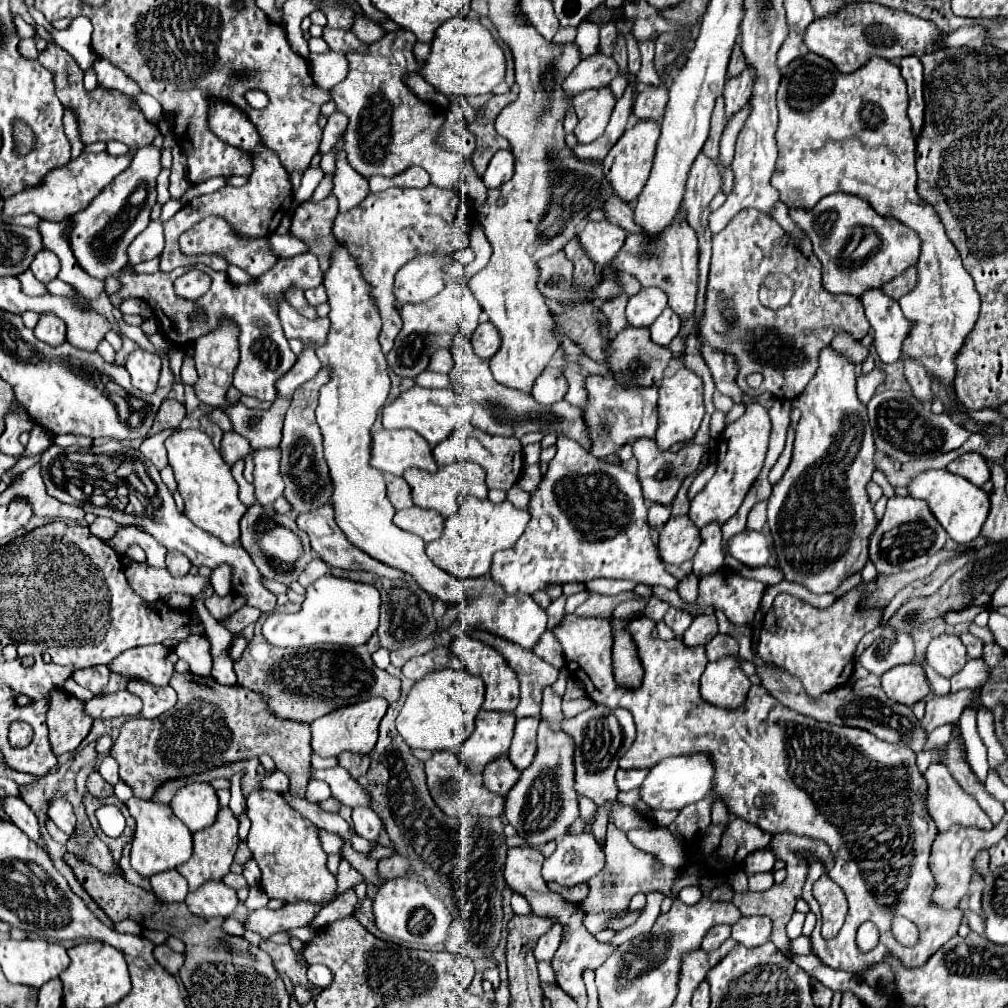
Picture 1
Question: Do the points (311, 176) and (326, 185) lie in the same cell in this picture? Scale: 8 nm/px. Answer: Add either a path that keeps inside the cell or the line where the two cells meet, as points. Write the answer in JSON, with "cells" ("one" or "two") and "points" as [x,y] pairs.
{"cells":"two","points":[[307,202],[307,200],[314,194],[316,187],[318,187],[318,185],[323,181],[323,178],[325,178],[325,176]]}

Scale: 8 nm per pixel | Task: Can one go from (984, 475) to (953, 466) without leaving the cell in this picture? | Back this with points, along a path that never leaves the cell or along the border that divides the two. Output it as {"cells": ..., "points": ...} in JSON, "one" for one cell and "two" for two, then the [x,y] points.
{"cells":"one","points":[[968,469]]}

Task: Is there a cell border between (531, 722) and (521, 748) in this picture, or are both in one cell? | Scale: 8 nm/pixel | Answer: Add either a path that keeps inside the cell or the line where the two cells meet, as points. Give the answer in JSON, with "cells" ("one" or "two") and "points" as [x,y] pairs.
{"cells":"one","points":[[524,735]]}

